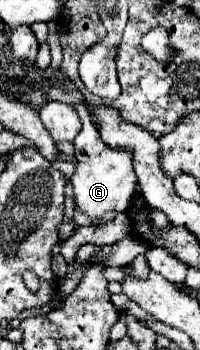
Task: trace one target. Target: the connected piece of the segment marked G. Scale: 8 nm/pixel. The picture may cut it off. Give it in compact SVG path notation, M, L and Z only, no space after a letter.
M77 105L75 109L83 121L83 129L73 141L77 169L69 181L75 189L77 207L83 213L87 213L93 221L101 219L101 223L105 223L105 221L111 221L119 213L129 209L133 189L137 187L137 175L133 171L133 153L131 153L131 149L113 149L113 147L105 145L97 133L95 125L91 123L85 107Z

